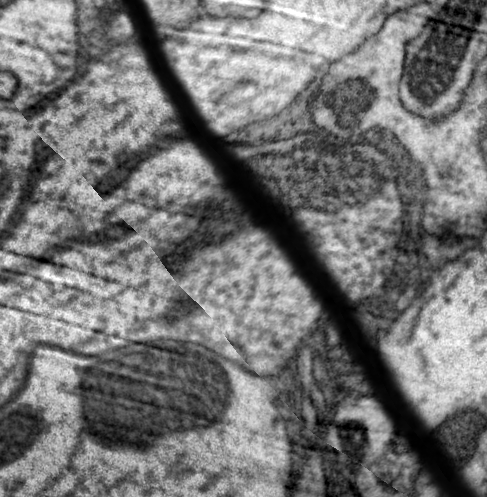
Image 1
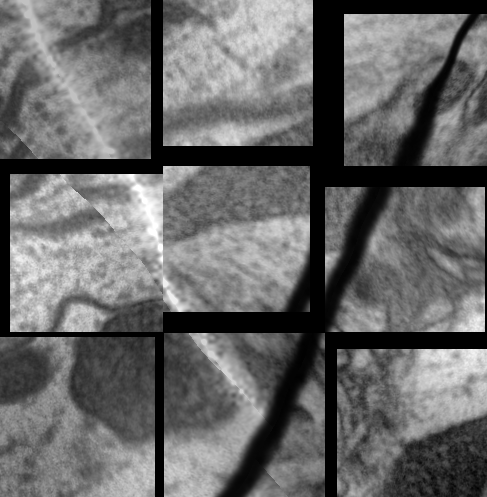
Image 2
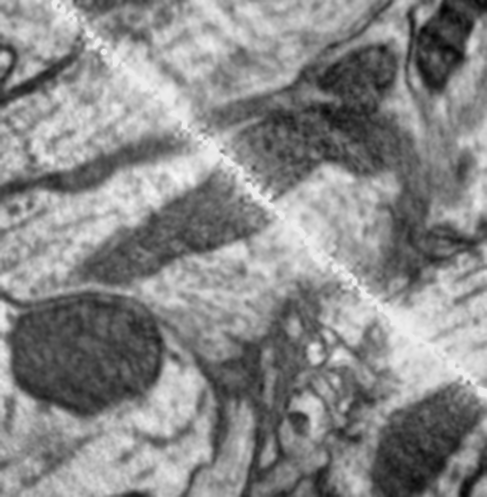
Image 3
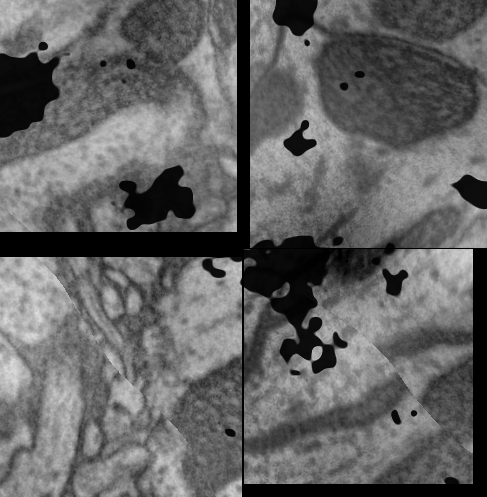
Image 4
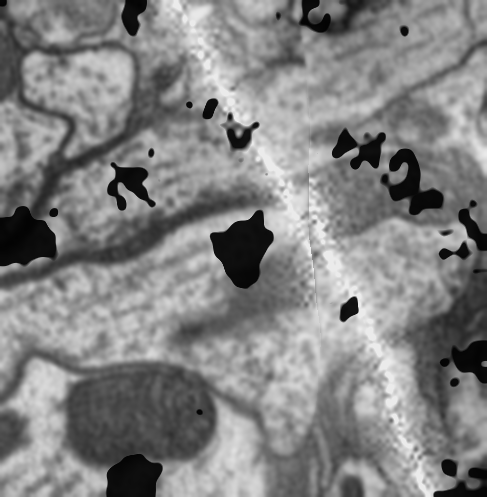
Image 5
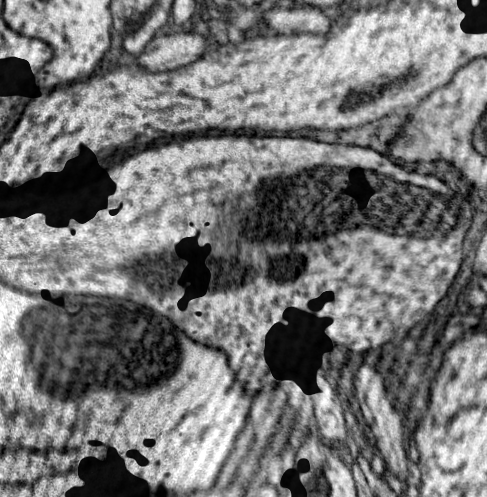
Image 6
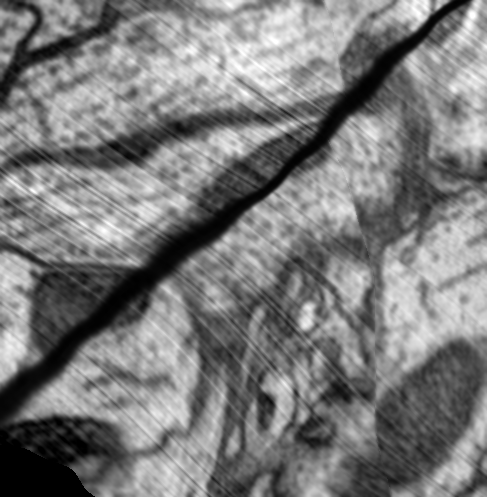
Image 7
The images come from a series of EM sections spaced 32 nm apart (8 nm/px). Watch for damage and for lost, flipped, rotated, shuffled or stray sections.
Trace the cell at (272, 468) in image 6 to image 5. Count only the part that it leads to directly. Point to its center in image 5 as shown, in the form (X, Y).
(313, 468)

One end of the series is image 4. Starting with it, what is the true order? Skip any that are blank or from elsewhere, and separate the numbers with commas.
4, 2, 3, 7, 1, 5, 6

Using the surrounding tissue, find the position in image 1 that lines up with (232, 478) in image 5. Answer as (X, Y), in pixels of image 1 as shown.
(256, 438)

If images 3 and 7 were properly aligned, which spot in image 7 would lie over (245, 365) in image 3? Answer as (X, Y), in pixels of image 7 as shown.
(234, 318)

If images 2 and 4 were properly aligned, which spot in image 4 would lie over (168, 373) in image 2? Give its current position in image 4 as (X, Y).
(418, 101)

